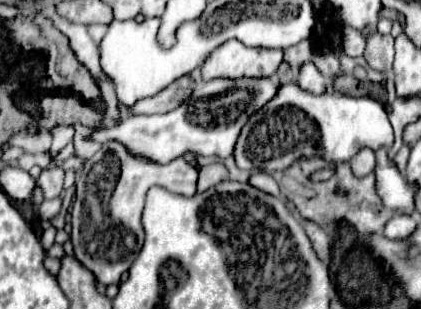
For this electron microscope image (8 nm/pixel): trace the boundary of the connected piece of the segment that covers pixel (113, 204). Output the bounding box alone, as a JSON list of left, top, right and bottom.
[71,141,197,283]

